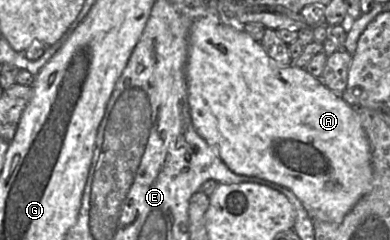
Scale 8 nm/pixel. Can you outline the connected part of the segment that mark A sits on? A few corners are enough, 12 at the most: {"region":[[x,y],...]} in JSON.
{"region":[[190,27],[197,133],[340,223],[372,187],[359,113],[243,27]]}

